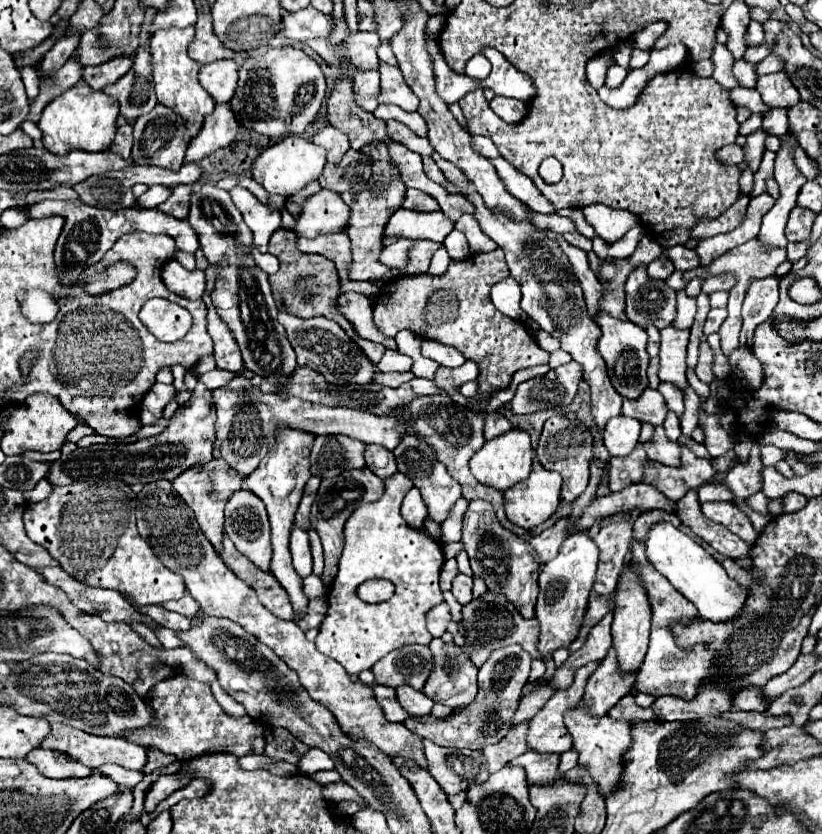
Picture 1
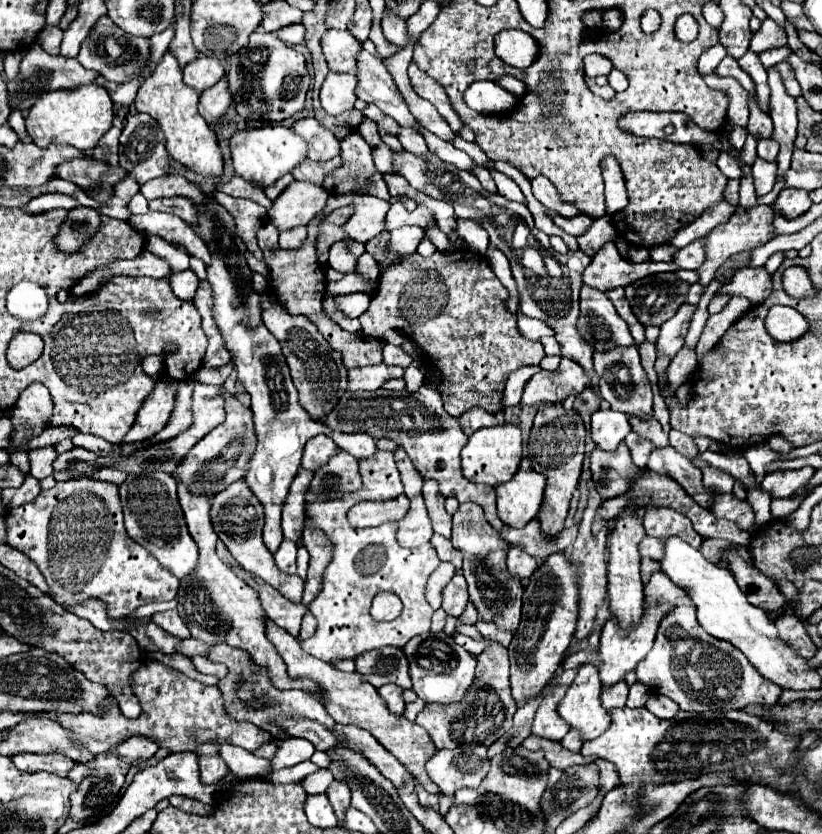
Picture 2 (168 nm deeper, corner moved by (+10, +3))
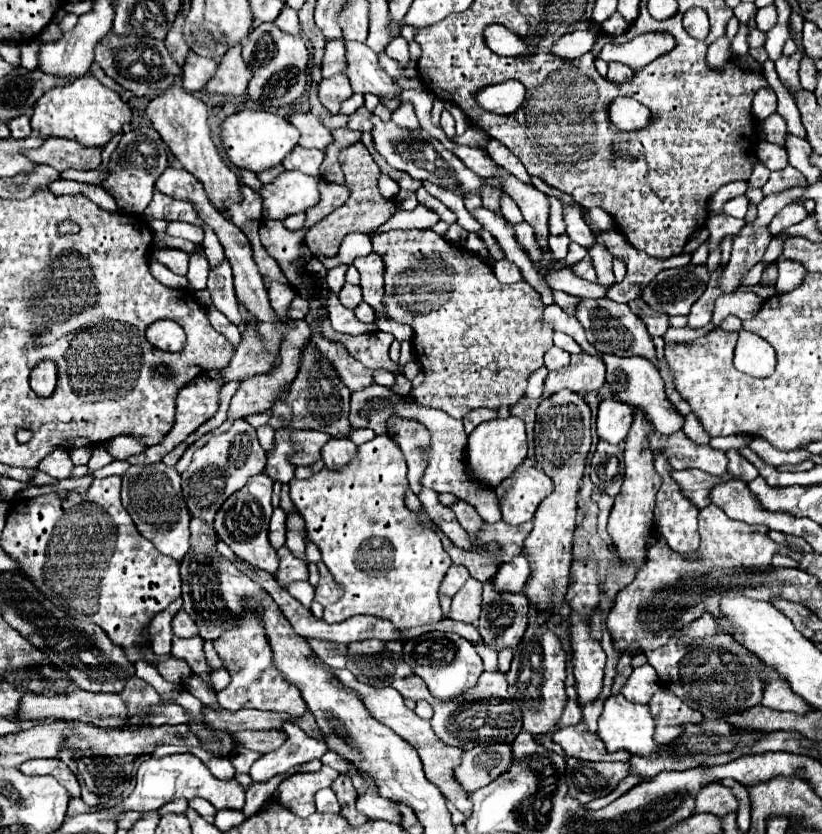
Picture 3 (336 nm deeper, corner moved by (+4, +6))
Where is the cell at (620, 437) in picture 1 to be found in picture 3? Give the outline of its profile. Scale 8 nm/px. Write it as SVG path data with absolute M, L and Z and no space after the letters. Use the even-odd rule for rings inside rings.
M615 397L601 401L597 411L597 435L613 445L621 443L633 423L633 409Z

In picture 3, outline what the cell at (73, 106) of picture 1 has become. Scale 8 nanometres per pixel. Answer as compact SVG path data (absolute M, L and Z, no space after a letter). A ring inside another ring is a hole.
M93 75L77 77L67 85L49 89L33 107L31 127L45 137L73 139L85 147L103 147L109 139L121 133L123 125L131 121L129 105L113 91L103 87Z

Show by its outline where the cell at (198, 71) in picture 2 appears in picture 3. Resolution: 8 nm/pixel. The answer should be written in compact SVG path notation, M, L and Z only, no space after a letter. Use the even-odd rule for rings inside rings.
M191 53L183 65L183 87L187 91L201 91L215 73L215 67L217 63L213 59Z

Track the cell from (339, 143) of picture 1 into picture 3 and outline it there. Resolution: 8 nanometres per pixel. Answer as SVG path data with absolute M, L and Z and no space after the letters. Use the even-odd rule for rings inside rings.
M293 113L293 115L289 115L289 121L301 133L301 139L299 139L301 147L325 151L325 147L331 143L329 129L311 113Z

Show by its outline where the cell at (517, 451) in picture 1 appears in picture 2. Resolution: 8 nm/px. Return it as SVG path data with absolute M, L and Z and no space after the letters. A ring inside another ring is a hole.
M499 424L491 428L481 428L461 450L461 468L463 476L471 482L499 486L515 476L521 464L521 430L513 424Z

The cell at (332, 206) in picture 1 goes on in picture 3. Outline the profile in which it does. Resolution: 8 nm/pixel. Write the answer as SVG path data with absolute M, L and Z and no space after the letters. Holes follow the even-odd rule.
M283 171L271 183L257 191L263 199L263 219L285 219L287 215L305 211L319 201L319 179L301 171Z

